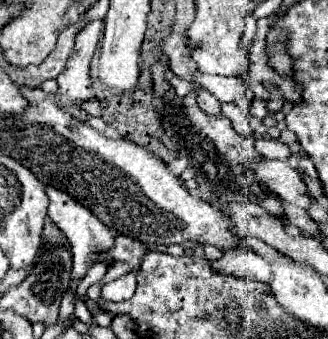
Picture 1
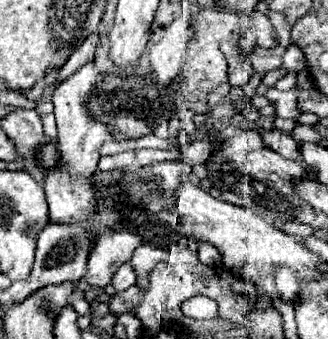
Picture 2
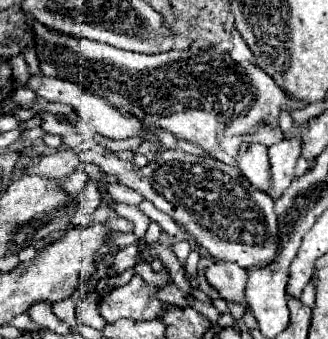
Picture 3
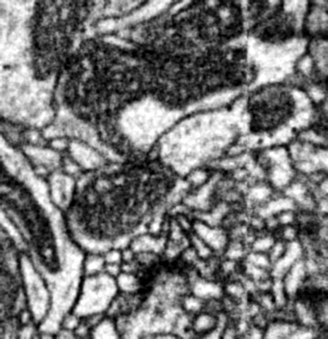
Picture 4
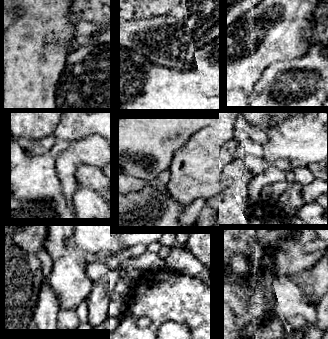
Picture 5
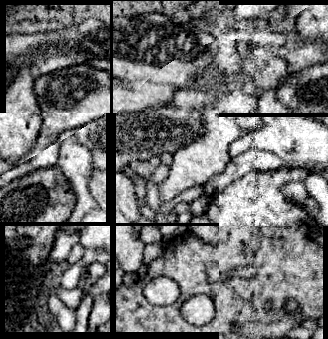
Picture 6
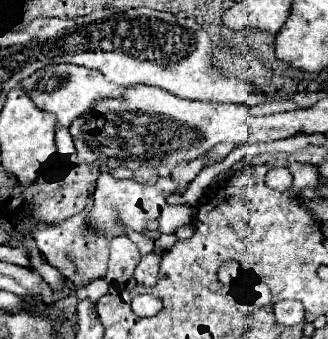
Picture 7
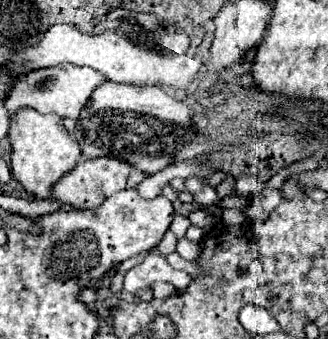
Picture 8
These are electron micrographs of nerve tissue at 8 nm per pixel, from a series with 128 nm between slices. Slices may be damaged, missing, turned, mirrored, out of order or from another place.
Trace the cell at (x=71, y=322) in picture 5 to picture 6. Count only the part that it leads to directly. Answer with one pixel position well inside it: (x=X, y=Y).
(x=72, y=298)

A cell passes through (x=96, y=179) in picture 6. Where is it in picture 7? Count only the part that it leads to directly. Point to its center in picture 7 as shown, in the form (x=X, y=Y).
(x=146, y=247)

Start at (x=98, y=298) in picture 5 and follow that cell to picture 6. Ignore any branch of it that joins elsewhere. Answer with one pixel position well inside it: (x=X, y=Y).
(x=102, y=311)

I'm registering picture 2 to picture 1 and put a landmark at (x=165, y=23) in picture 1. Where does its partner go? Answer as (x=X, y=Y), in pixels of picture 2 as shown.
(x=165, y=33)

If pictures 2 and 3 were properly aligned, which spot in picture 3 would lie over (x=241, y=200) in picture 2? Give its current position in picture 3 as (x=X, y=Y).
(x=86, y=210)

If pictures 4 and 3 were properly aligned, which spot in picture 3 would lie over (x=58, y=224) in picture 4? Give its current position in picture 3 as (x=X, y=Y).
(x=269, y=224)

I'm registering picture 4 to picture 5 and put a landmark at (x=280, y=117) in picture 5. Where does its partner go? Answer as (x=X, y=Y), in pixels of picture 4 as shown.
(x=285, y=129)

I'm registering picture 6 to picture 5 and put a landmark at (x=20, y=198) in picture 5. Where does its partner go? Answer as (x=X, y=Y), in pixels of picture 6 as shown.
(x=10, y=188)

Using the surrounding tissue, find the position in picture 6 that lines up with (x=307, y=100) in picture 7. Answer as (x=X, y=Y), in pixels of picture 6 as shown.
(x=314, y=99)

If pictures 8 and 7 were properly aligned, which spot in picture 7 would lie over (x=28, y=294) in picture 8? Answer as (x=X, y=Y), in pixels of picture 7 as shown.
(x=19, y=291)

